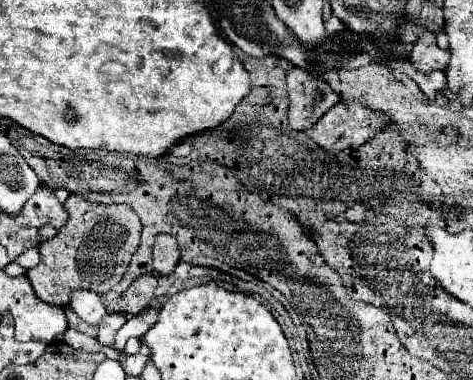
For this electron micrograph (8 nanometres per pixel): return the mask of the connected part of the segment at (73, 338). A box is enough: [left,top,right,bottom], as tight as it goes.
[61,327,119,359]

